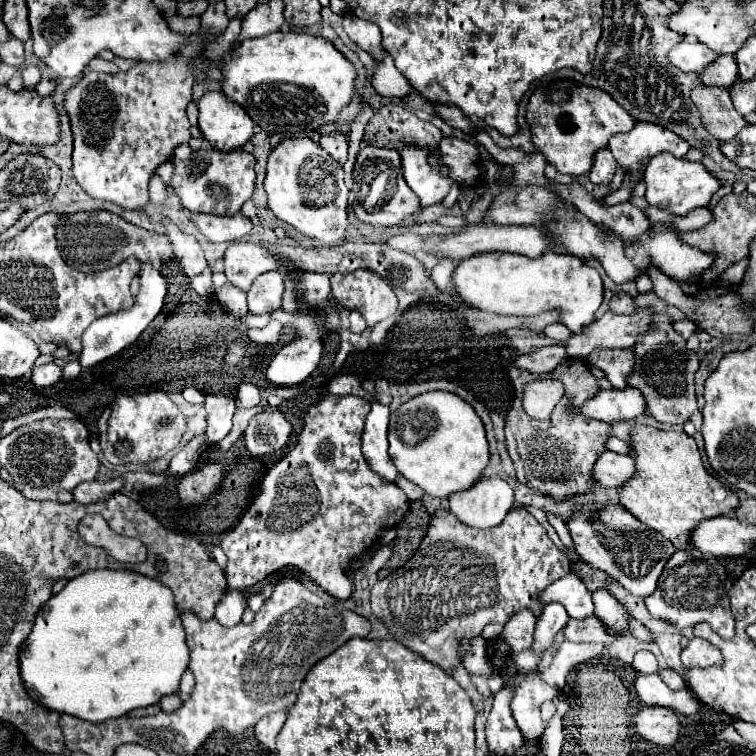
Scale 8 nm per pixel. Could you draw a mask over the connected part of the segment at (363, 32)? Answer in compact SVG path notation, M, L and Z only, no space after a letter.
M344 15L344 31L366 53L370 53L376 59L382 57L384 47L382 47L382 37L380 37L378 25L364 21L356 15Z

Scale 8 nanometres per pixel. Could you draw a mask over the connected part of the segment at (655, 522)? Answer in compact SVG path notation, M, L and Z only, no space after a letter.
M636 425L630 431L630 455L636 461L636 473L620 489L620 505L650 529L662 533L676 549L690 549L690 531L708 517L728 515L738 507L738 497L712 477L698 453L694 437L678 431L660 431Z

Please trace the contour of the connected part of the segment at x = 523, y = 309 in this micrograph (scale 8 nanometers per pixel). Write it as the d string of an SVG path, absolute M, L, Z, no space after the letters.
M548 249L538 259L530 259L530 257L516 255L516 253L480 253L470 259L460 261L458 269L454 271L452 283L456 285L456 291L464 303L468 303L474 309L494 313L494 315L530 317L530 315L538 315L542 311L558 309L560 323L564 323L574 333L580 333L588 323L594 321L594 313L602 303L602 279L598 275L598 271L594 267L586 265L586 261L580 261L578 257L572 257L572 255L558 253L554 249Z

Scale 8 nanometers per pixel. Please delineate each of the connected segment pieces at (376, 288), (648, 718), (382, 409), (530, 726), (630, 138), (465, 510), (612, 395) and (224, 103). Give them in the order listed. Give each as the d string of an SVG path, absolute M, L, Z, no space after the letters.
M358 269L348 275L336 273L330 277L330 281L332 297L349 309L358 309L368 327L374 327L398 309L394 289L388 285L388 281L376 277L376 273Z
M644 707L636 715L636 731L654 745L672 747L678 741L680 719L672 709Z
M372 403L372 411L366 417L366 427L362 433L362 453L372 471L376 471L386 481L396 481L398 471L388 455L388 415L390 409L380 403Z
M518 671L502 675L502 681L504 685L514 689L510 709L518 729L522 731L524 739L540 745L546 729L546 723L540 717L540 705L546 699L554 699L556 691L548 683L544 683L538 675L526 675L520 679Z
M636 121L632 131L612 135L608 147L614 153L618 165L626 171L638 171L650 161L652 155L668 151L676 157L684 157L690 149L688 143L676 133L648 121Z
M498 475L480 477L472 489L450 495L450 511L466 525L492 529L514 507L514 489Z
M600 389L592 399L588 399L580 413L606 423L634 419L644 415L644 397L638 389Z
M220 91L204 93L198 101L198 127L204 139L218 151L240 149L252 137L252 119Z

